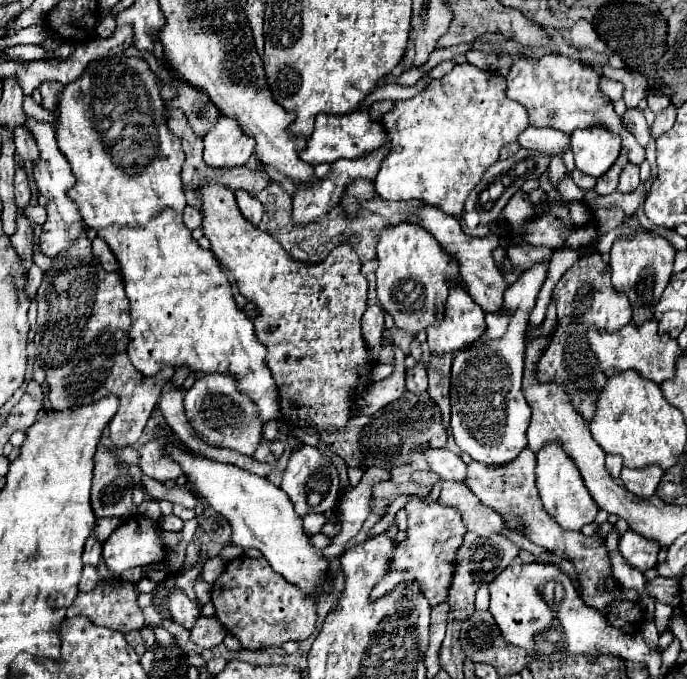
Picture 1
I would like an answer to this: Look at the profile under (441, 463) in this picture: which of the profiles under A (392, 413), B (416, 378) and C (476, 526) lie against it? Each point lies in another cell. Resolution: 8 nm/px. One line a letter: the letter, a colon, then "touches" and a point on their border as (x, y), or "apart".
A: touches (431, 447)
B: apart
C: touches (453, 480)

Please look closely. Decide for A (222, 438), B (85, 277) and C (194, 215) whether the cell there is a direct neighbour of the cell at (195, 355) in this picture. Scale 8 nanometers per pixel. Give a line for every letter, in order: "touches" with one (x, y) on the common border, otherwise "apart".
A: touches (237, 389)
B: touches (129, 335)
C: touches (183, 220)

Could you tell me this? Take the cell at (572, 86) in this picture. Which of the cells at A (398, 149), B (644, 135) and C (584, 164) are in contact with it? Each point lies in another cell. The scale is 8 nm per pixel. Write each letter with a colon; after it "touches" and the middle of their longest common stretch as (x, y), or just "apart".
A: touches (517, 102)
B: touches (632, 133)
C: touches (604, 128)

